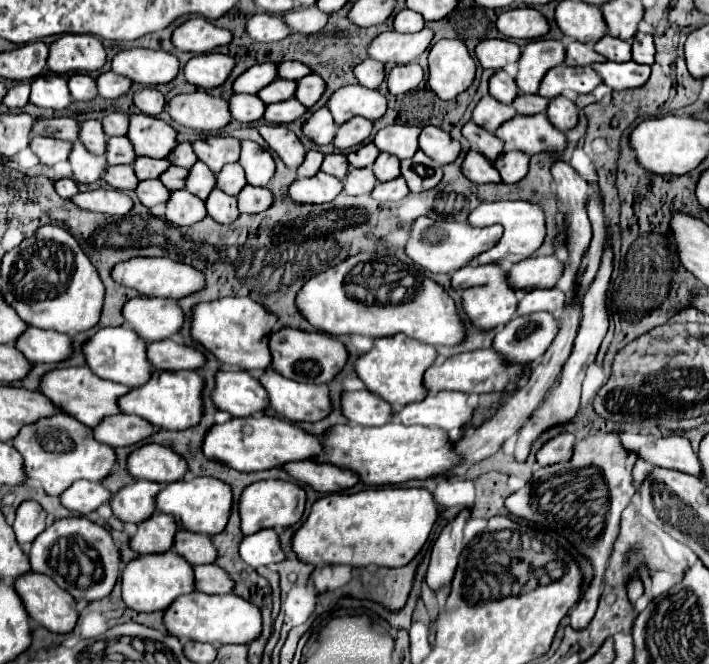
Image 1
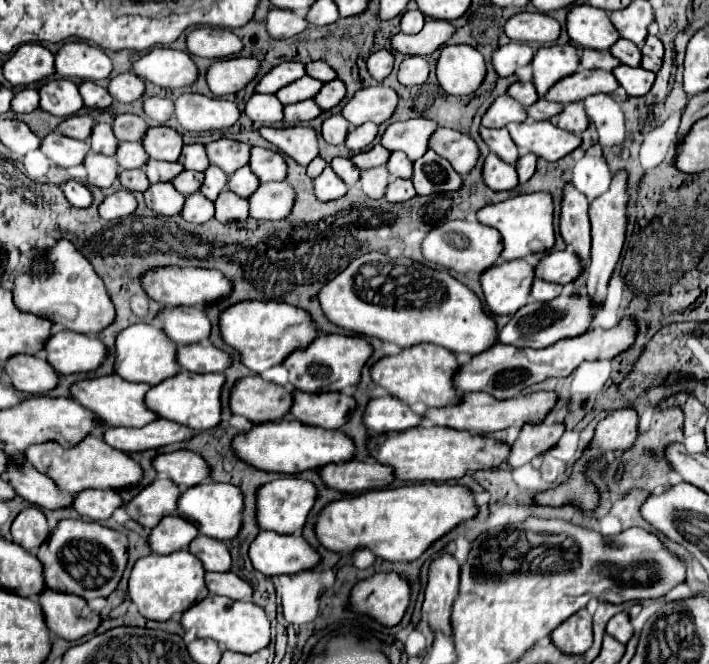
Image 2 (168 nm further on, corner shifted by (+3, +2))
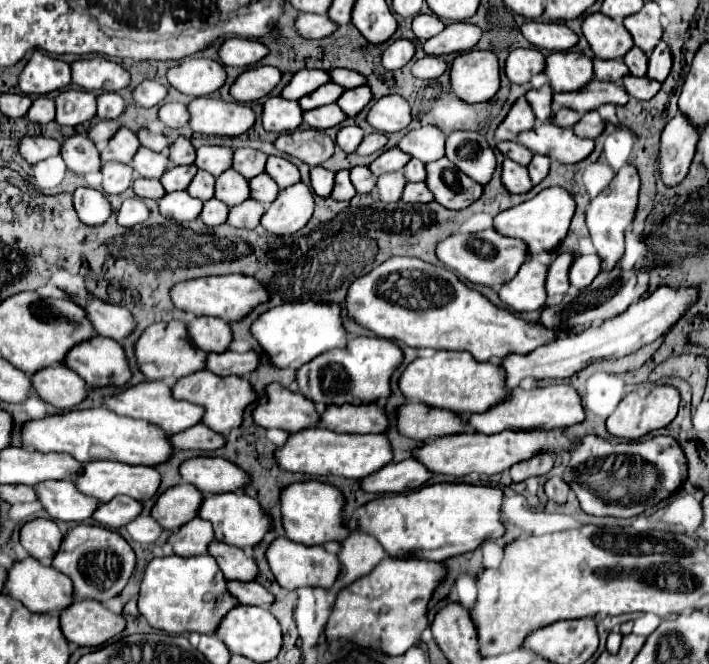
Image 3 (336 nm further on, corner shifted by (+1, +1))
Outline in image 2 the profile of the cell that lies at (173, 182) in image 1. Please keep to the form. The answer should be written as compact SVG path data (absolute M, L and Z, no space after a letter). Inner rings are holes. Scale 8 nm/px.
M183 170L175 180L173 180L173 186L179 190L179 192L183 192L185 196L189 196L189 194L195 194L195 192L199 192L199 188L201 188L201 184L203 184L203 172L193 172L193 170Z

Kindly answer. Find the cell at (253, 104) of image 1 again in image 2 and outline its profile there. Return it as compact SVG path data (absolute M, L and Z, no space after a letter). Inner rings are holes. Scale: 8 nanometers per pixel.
M253 94L245 106L247 116L253 122L277 124L283 122L283 104L277 100L275 94Z

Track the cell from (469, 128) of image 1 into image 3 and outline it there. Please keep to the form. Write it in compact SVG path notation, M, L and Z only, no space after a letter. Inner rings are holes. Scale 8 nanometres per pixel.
M501 141L501 143L497 143L497 149L499 149L505 157L513 159L513 161L519 163L519 165L529 165L531 155L533 155L529 149L525 149L523 145L519 145L519 143L515 143L515 141Z

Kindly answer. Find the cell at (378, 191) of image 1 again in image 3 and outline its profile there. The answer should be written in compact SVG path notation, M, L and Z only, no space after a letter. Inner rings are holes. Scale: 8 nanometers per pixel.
M407 183L401 195L401 201L405 203L427 203L433 201L433 195L429 193L425 183Z

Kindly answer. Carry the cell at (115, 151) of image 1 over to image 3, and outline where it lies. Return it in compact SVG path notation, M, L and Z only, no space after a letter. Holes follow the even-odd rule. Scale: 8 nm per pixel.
M141 147L139 153L131 161L131 167L133 167L135 177L159 179L165 173L165 169L169 167L169 159L165 153L155 153L151 149Z

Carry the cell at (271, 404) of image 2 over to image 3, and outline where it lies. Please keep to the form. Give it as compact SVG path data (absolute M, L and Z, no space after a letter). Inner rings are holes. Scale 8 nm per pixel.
M269 383L265 387L265 397L253 409L253 421L269 429L283 429L287 433L297 433L305 427L319 423L319 413L313 401L301 393L293 393L279 383Z

